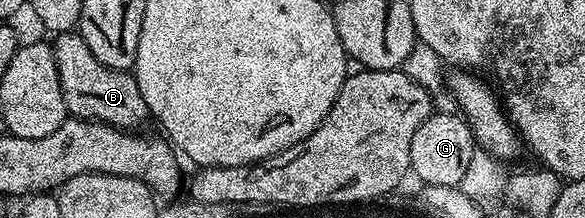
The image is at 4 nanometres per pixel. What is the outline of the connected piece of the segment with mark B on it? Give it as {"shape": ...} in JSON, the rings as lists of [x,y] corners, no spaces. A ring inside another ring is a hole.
{"shape":[[[70,31],[60,34],[52,42],[52,47],[59,71],[59,81],[63,87],[65,107],[72,116],[79,117],[82,121],[98,121],[99,123],[114,125],[116,129],[128,129],[130,131],[140,130],[144,126],[141,124],[150,120],[147,103],[143,103],[143,95],[139,95],[137,78],[133,76],[132,72],[124,69],[112,69],[99,63],[99,59],[95,59],[95,55],[91,55],[91,47],[87,47],[87,43],[81,37],[80,32]]]}

